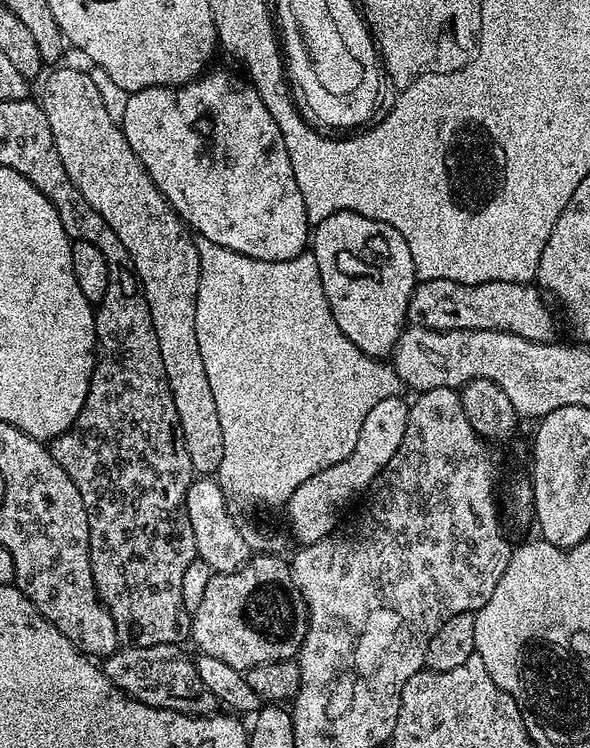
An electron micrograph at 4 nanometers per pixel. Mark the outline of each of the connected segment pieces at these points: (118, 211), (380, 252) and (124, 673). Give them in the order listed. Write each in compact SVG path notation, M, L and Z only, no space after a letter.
M53 67L49 71L53 72L43 77L44 93L38 96L46 122L50 122L50 134L54 134L58 158L62 158L66 174L70 174L70 182L74 182L86 202L106 218L106 226L118 234L122 246L126 246L130 258L134 258L154 322L154 334L158 334L158 350L162 354L162 366L166 366L166 378L174 398L174 410L178 410L190 466L197 477L211 477L220 471L224 450L218 409L206 378L206 366L202 366L198 334L194 330L200 277L196 240L188 225L160 193L134 150L130 150L124 129L114 112L112 116L108 109L95 78L87 76L80 68L60 67Z
M335 212L330 214L330 218L322 218L322 222L315 224L314 231L310 236L310 251L312 251L314 258L318 262L318 274L322 274L322 290L326 290L326 302L330 302L334 322L338 322L338 328L342 330L342 334L346 334L346 338L350 338L350 342L354 342L354 346L358 346L358 350L362 350L367 356L375 358L387 357L395 348L400 333L406 327L408 303L418 283L414 258L410 258L410 246L406 246L406 238L402 238L402 234L398 234L398 230L394 230L394 226L390 226L381 220L376 220L373 216L365 216L362 212Z
M175 644L129 648L121 646L114 654L103 657L102 667L106 678L114 682L118 690L146 706L169 708L187 716L210 716L217 711L218 701L198 676L195 659L184 656L185 649Z

